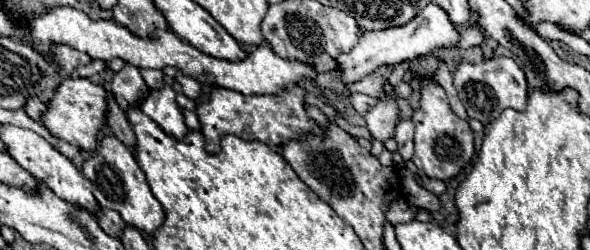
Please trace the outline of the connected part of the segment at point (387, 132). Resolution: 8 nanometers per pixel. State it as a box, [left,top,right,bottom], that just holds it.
[366,95,398,155]

